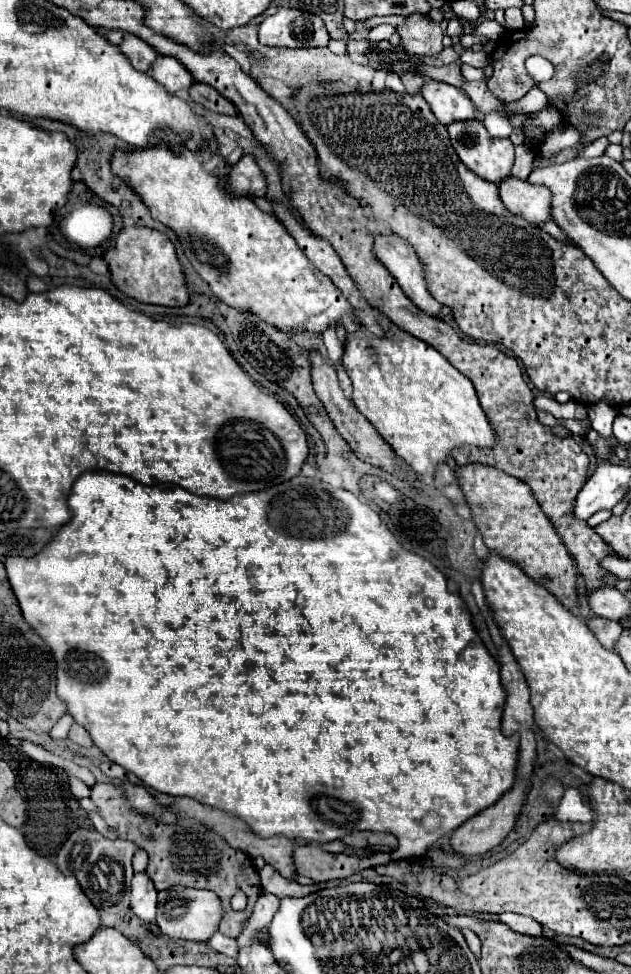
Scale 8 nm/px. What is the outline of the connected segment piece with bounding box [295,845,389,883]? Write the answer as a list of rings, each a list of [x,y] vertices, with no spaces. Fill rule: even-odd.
[[[305,845],[295,849],[297,873],[313,879],[315,883],[345,879],[361,869],[375,867],[387,861],[389,861],[389,853],[383,853],[383,851],[377,851],[373,859],[355,859],[343,853],[337,853],[337,855],[325,853],[319,845]]]

